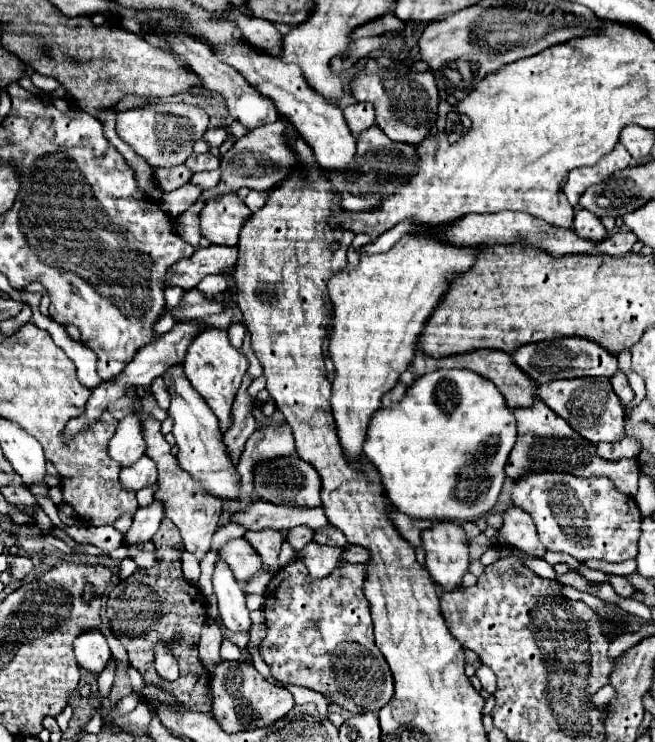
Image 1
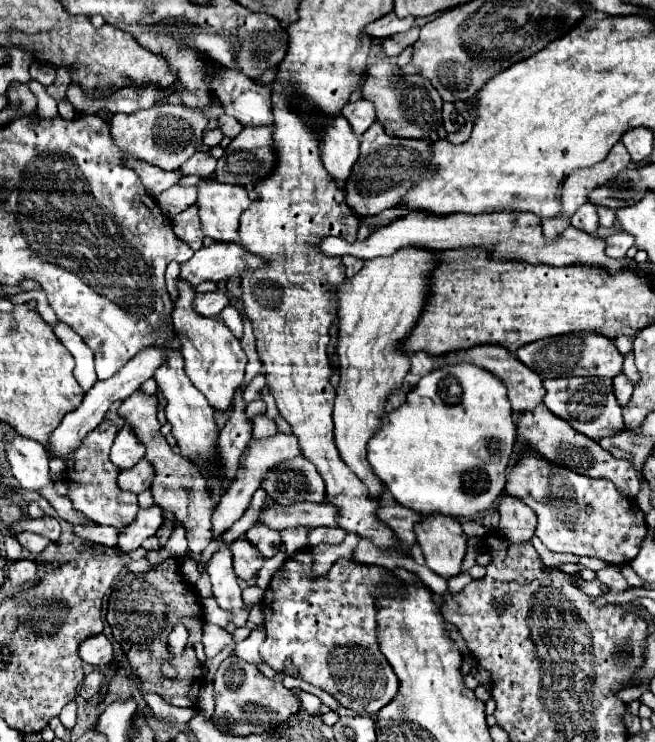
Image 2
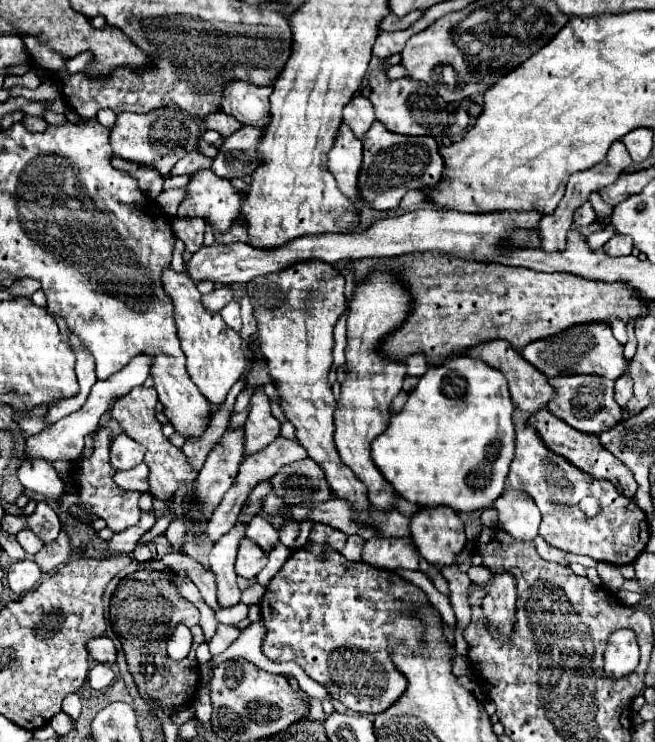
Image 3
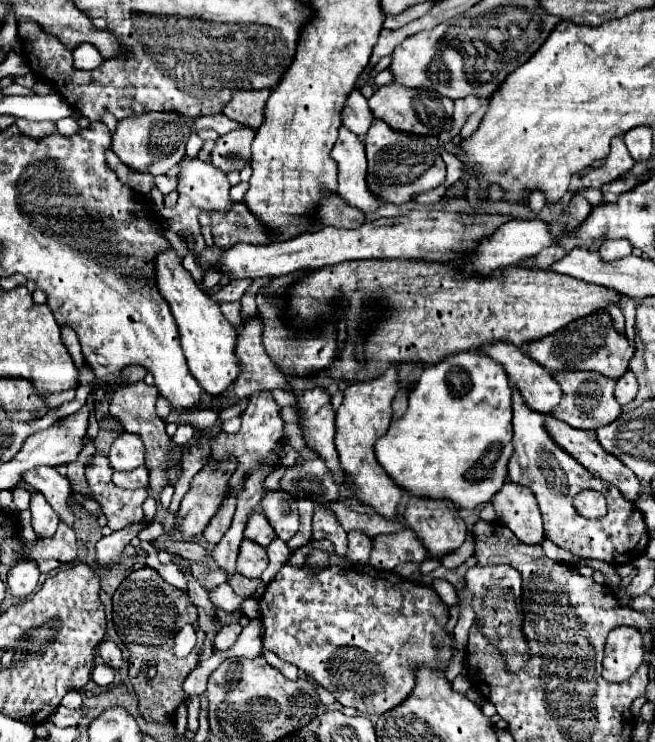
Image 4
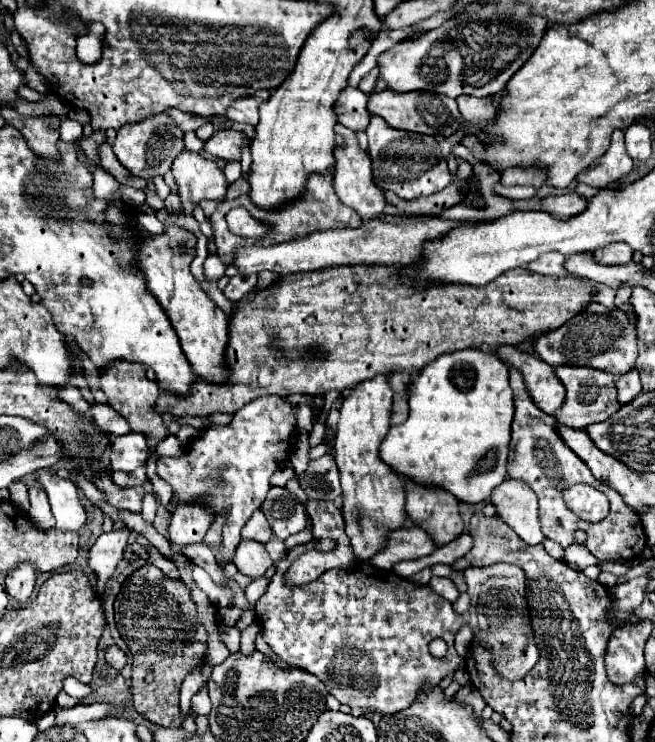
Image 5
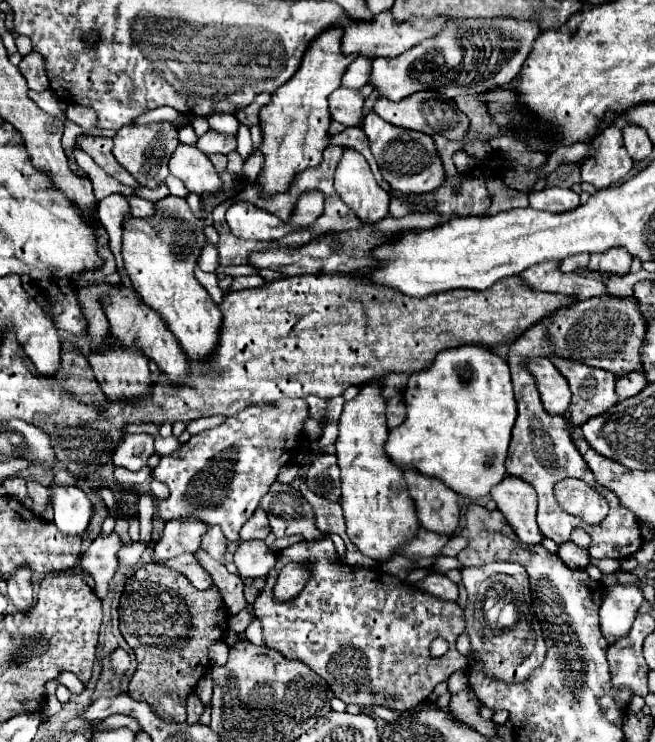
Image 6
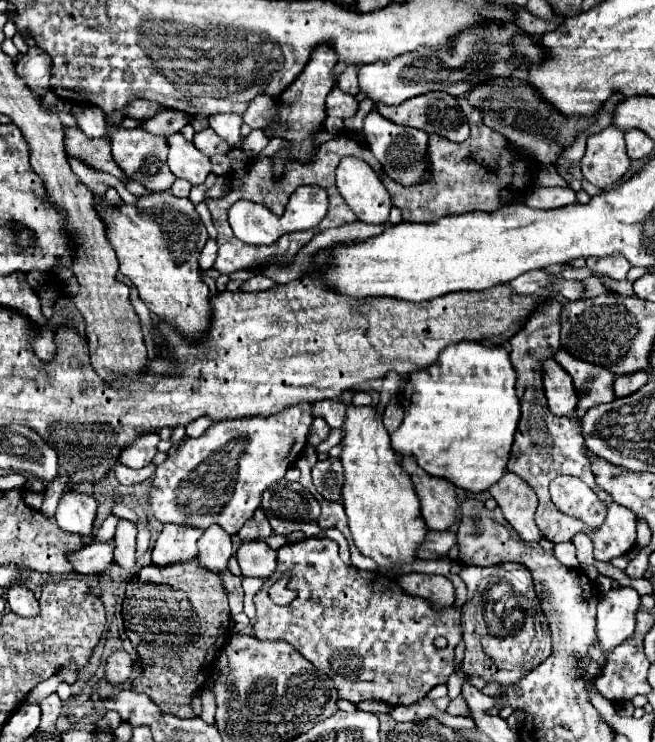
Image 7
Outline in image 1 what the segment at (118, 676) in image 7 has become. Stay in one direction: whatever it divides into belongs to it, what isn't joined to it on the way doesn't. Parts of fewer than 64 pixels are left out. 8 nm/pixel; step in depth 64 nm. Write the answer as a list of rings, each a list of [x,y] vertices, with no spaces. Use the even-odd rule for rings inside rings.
[[[86,630],[74,642],[74,656],[78,666],[88,670],[96,678],[112,658],[112,652],[100,630]]]

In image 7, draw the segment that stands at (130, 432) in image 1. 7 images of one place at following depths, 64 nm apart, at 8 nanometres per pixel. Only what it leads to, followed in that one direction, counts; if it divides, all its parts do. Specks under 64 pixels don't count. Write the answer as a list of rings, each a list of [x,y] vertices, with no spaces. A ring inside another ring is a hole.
[[[142,434],[136,442],[128,444],[126,450],[120,452],[118,462],[124,464],[124,466],[130,466],[130,468],[134,468],[134,470],[148,466],[148,464],[152,462],[154,454],[158,452],[158,450],[156,450],[158,440],[160,440],[158,434]]]

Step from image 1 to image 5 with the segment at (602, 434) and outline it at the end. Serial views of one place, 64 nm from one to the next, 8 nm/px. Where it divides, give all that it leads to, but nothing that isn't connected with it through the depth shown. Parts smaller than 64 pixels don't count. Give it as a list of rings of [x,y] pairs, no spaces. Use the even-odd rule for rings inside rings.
[[[558,366],[556,376],[566,388],[564,406],[560,406],[560,410],[556,410],[554,414],[556,422],[566,424],[570,428],[584,428],[608,420],[612,414],[616,414],[616,408],[620,408],[616,400],[616,386],[614,386],[616,376],[592,368],[578,368],[578,366]]]

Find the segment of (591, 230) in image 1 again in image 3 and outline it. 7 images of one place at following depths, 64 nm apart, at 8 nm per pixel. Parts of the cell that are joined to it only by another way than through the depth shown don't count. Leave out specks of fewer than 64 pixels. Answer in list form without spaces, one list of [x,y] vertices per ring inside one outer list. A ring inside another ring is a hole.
[[[586,202],[584,206],[580,206],[580,208],[574,212],[574,224],[576,224],[576,226],[590,226],[592,222],[596,222],[596,214],[594,214],[592,204]]]

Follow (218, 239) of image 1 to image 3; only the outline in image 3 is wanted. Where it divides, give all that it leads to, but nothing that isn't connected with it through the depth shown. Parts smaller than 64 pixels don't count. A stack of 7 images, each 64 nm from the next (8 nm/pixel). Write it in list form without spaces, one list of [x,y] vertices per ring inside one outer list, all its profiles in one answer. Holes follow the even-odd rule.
[[[202,170],[198,174],[192,174],[192,180],[186,186],[186,190],[188,190],[188,198],[180,204],[178,216],[170,218],[170,222],[176,222],[178,218],[186,218],[186,216],[200,216],[200,218],[204,218],[212,226],[214,232],[226,232],[226,230],[232,228],[234,220],[240,214],[244,196],[240,194],[238,188],[234,188],[230,184],[230,180],[218,178],[212,170]]]

